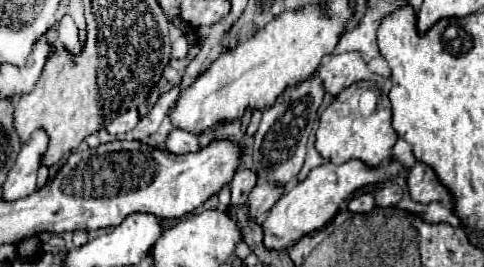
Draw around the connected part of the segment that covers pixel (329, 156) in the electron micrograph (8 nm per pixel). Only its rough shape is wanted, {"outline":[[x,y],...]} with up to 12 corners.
{"outline":[[373,81],[323,111],[315,149],[335,165],[393,155],[391,103]]}

